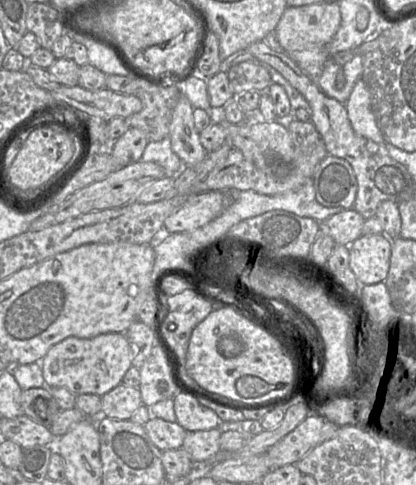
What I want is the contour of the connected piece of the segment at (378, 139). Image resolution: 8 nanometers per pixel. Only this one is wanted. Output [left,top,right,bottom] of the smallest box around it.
[345,78,386,144]

